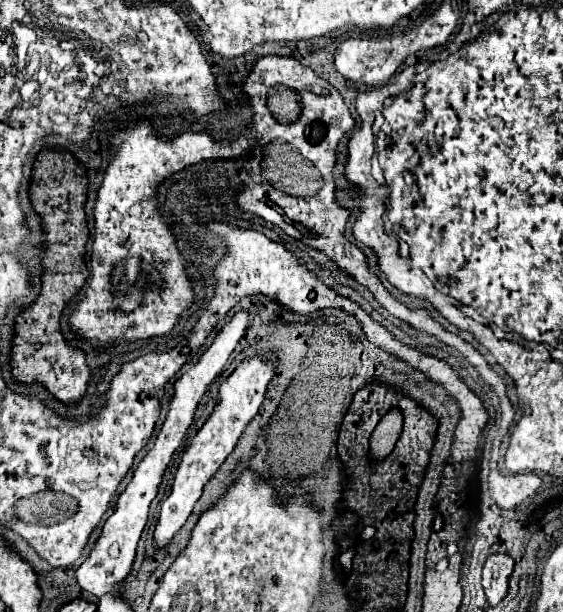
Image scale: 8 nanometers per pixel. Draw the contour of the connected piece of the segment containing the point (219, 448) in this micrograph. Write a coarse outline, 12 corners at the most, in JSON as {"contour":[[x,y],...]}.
{"contour":[[242,362],[184,452],[154,532],[164,546],[256,416],[274,364]]}

